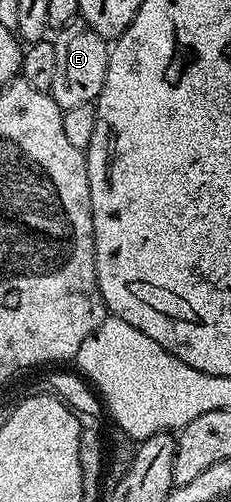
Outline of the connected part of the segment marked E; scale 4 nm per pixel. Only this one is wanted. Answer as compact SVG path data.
M79 16L69 22L63 30L57 31L52 41L56 48L56 73L48 93L54 97L58 107L63 111L97 100L104 88L104 76L108 72L111 47L107 39L101 38Z

